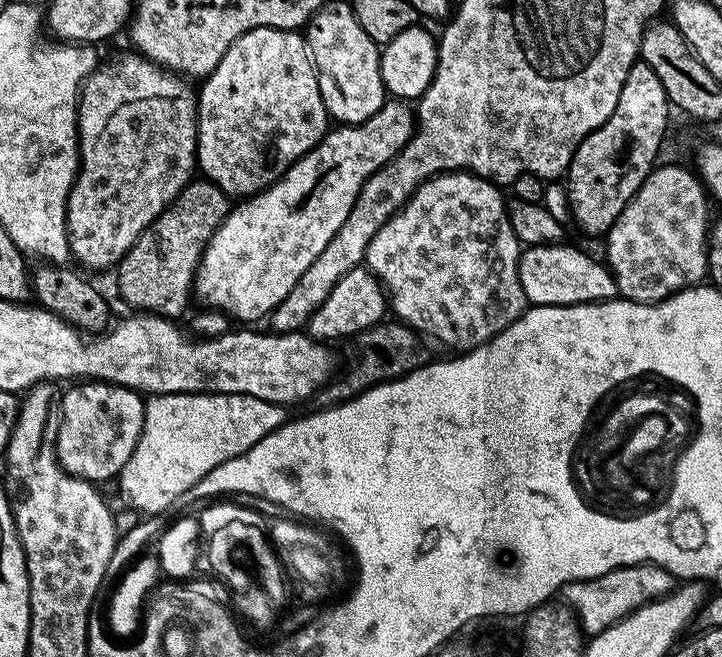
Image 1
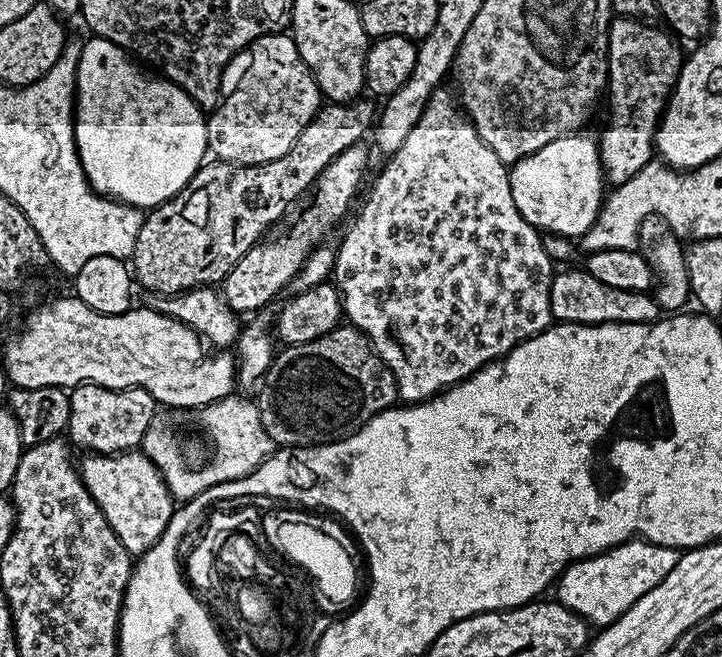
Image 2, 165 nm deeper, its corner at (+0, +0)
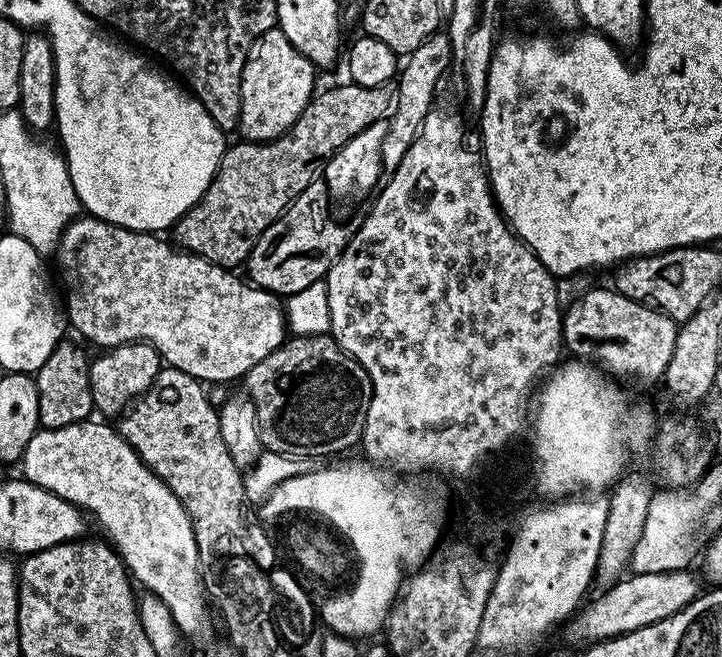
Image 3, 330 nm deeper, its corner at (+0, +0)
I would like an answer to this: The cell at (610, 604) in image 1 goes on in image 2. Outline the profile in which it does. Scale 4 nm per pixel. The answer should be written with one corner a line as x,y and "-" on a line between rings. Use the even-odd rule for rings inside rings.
633,538
597,556
572,561
560,573
554,585
554,596
558,603
587,620
589,625
612,624
619,616
626,614
626,610
630,610
642,594
650,594
650,590
654,590
654,586
658,586
670,570
674,570
680,557
677,549

